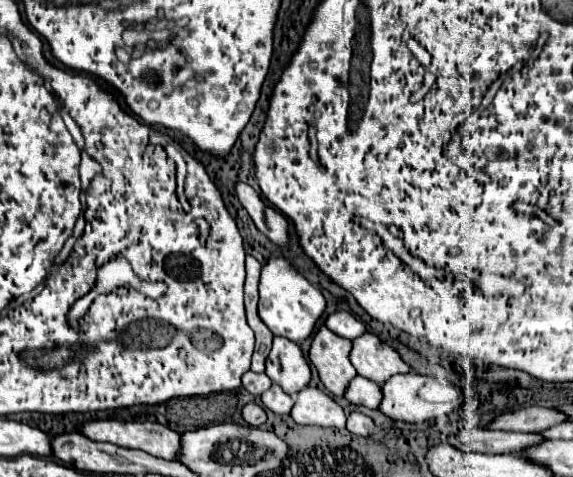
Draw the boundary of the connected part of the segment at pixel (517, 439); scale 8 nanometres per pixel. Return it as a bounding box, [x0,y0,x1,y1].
[447,430,545,454]

